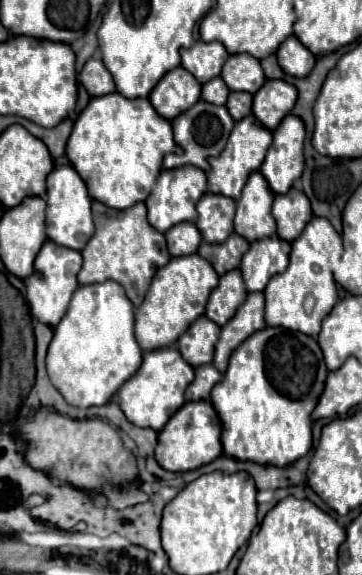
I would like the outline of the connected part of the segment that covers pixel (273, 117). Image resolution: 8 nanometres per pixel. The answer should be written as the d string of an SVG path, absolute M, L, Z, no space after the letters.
M266 80L264 86L254 94L252 114L266 126L276 128L280 120L294 108L296 88L286 80Z

